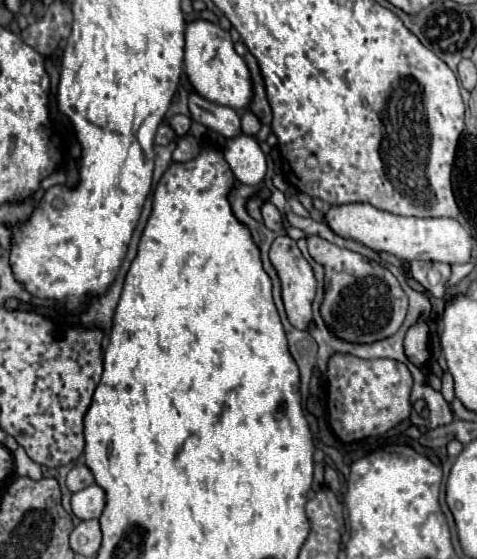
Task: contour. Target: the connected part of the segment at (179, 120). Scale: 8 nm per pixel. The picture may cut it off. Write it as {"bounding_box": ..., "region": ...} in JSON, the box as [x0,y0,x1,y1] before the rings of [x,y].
{"bounding_box":[166,114,192,136],"region":[[[184,114],[172,116],[172,118],[170,118],[170,120],[166,120],[166,122],[176,130],[176,134],[178,134],[178,136],[186,136],[186,134],[188,134],[188,130],[190,130],[190,124],[192,124],[190,116],[184,116]]]}

